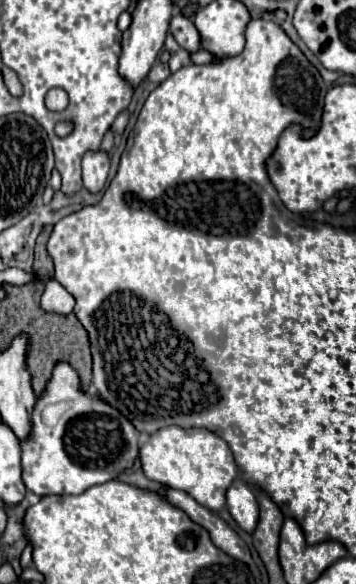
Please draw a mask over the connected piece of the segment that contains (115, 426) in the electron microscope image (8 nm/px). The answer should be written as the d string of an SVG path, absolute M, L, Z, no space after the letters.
M59 362L45 388L45 394L41 398L37 398L37 404L33 410L31 436L25 442L21 442L23 482L27 486L27 490L31 490L37 496L81 494L87 488L109 482L123 470L131 468L135 458L139 456L139 448L137 448L139 436L141 434L133 428L133 424L125 416L121 416L115 408L111 408L107 402L103 402L97 396L93 398L89 392L81 392L77 372L69 364Z

